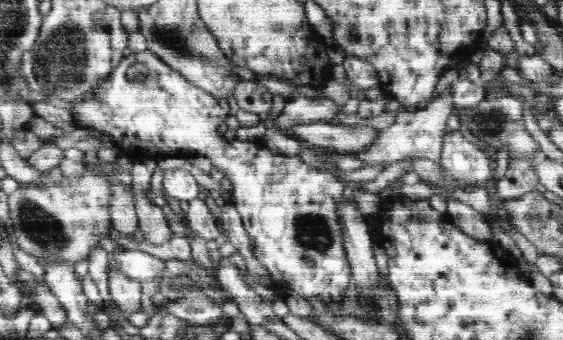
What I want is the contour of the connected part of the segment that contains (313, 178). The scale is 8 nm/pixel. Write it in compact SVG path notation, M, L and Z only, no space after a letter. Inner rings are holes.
M149 50L133 52L124 57L112 75L102 80L85 100L71 103L71 115L77 127L107 134L116 148L134 160L198 155L209 158L213 166L221 169L233 184L230 203L243 218L243 226L249 234L255 257L268 271L278 298L285 299L291 293L299 293L305 299L319 299L328 303L339 301L339 295L343 295L344 290L351 285L352 271L337 219L337 203L343 201L344 182L337 180L330 172L307 165L298 156L277 155L260 144L239 141L237 138L227 142L224 135L218 132L223 111L217 99L203 92L203 89L189 84L179 72L171 70L169 65ZM135 63L142 63L149 70L149 75L143 82L137 83L127 78L129 67Z

